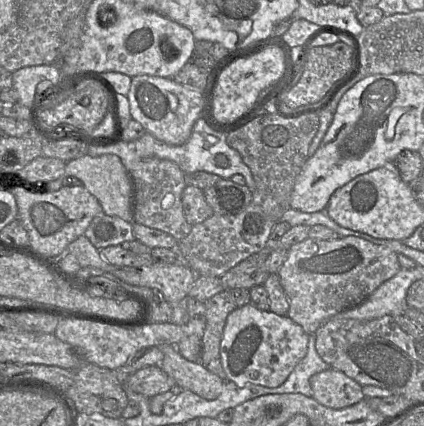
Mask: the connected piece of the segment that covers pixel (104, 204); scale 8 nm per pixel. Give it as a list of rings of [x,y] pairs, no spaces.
[[[88,154],[70,160],[65,165],[65,176],[79,179],[100,203],[103,212],[133,222],[133,182],[120,158],[113,154],[90,156]]]

